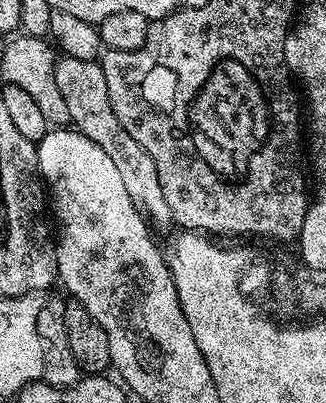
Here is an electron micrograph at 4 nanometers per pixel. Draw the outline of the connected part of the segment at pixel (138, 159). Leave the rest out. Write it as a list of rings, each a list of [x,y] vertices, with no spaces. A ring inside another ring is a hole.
[[[66,56],[57,58],[55,64],[55,84],[59,88],[59,96],[63,96],[63,104],[67,104],[69,122],[81,131],[83,136],[95,140],[107,156],[115,163],[123,185],[127,187],[127,196],[136,202],[138,207],[151,219],[152,225],[165,226],[173,222],[171,207],[163,196],[163,186],[159,184],[159,172],[155,172],[155,160],[147,156],[143,144],[119,124],[119,116],[115,116],[115,108],[111,108],[111,100],[107,96],[107,80],[103,76],[100,61],[91,59],[73,59]]]

